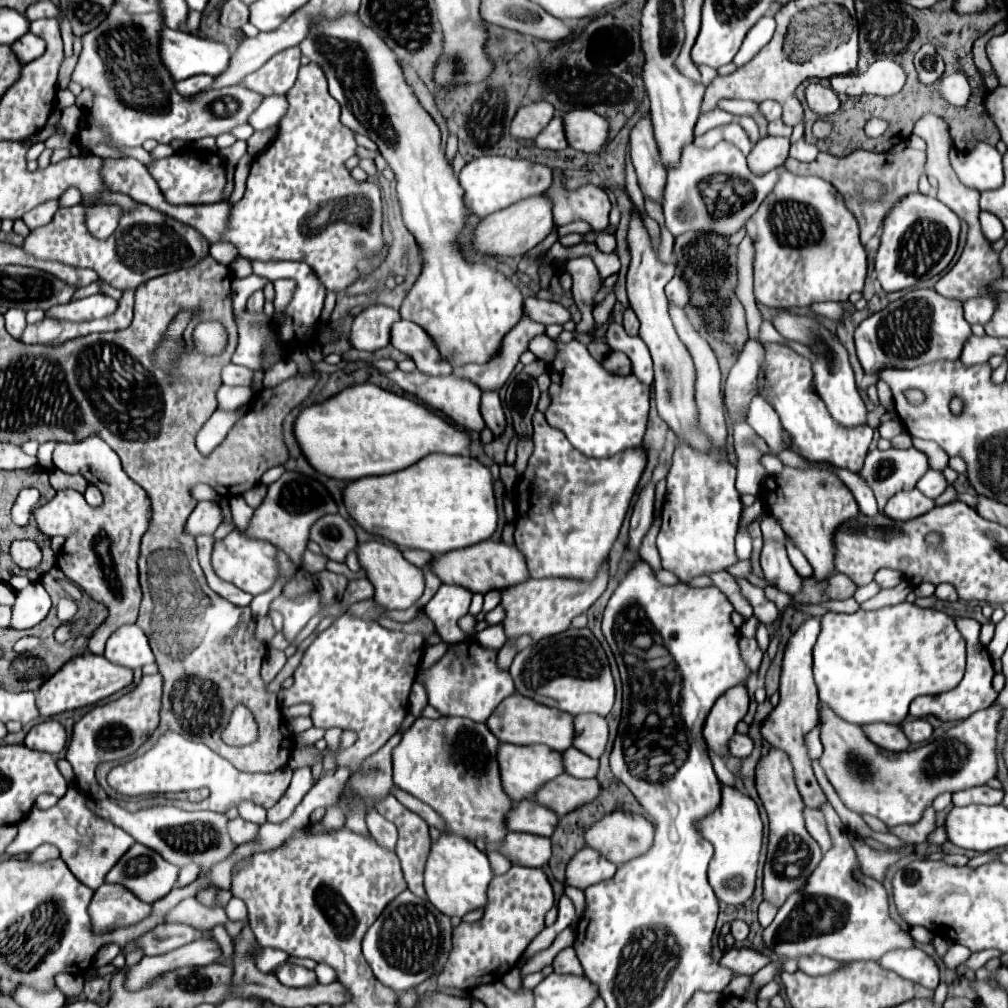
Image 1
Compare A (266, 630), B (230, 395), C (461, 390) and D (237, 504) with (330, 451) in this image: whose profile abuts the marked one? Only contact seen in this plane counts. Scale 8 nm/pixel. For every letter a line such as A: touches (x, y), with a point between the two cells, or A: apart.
A: apart
B: apart
C: touches (437, 411)
D: apart

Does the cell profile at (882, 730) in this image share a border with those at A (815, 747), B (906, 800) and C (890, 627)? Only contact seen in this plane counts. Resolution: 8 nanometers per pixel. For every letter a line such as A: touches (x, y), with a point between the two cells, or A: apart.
A: apart
B: touches (878, 745)
C: touches (891, 724)

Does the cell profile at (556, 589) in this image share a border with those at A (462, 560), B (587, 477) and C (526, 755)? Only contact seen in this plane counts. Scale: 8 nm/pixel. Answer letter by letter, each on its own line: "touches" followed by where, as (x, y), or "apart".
A: touches (516, 583)
B: touches (572, 577)
C: apart

